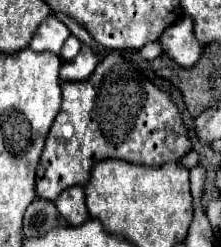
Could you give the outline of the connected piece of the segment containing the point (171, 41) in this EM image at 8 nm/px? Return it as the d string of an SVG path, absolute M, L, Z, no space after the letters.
M183 16L173 26L169 26L163 32L159 42L163 44L165 54L169 58L173 58L177 64L187 66L187 68L193 66L201 58L201 54L205 50L205 44L199 44L199 40L193 34L191 16Z

